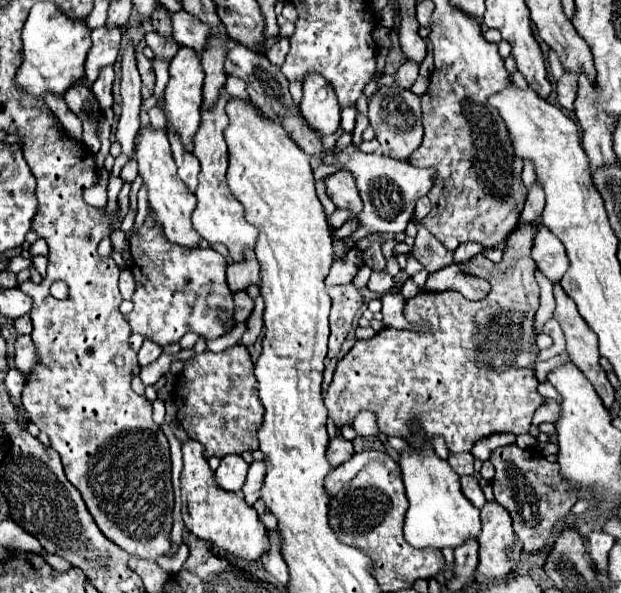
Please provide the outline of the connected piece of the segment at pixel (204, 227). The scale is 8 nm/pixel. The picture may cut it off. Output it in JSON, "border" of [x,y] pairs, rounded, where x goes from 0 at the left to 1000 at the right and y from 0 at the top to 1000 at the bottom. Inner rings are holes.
{"border":[[[356,152],[356,165],[349,179],[324,196],[324,212],[314,229],[314,253],[311,260],[324,273],[324,290],[320,290],[320,314],[317,314],[317,351],[311,358],[311,384],[320,391],[324,401],[333,408],[356,408],[369,418],[375,442],[391,442],[395,438],[395,422],[411,418],[417,388],[395,371],[395,354],[388,341],[369,324],[362,290],[366,290],[366,243],[359,236],[359,219],[366,212],[366,192],[362,192],[362,175],[369,169],[366,152]]]}

